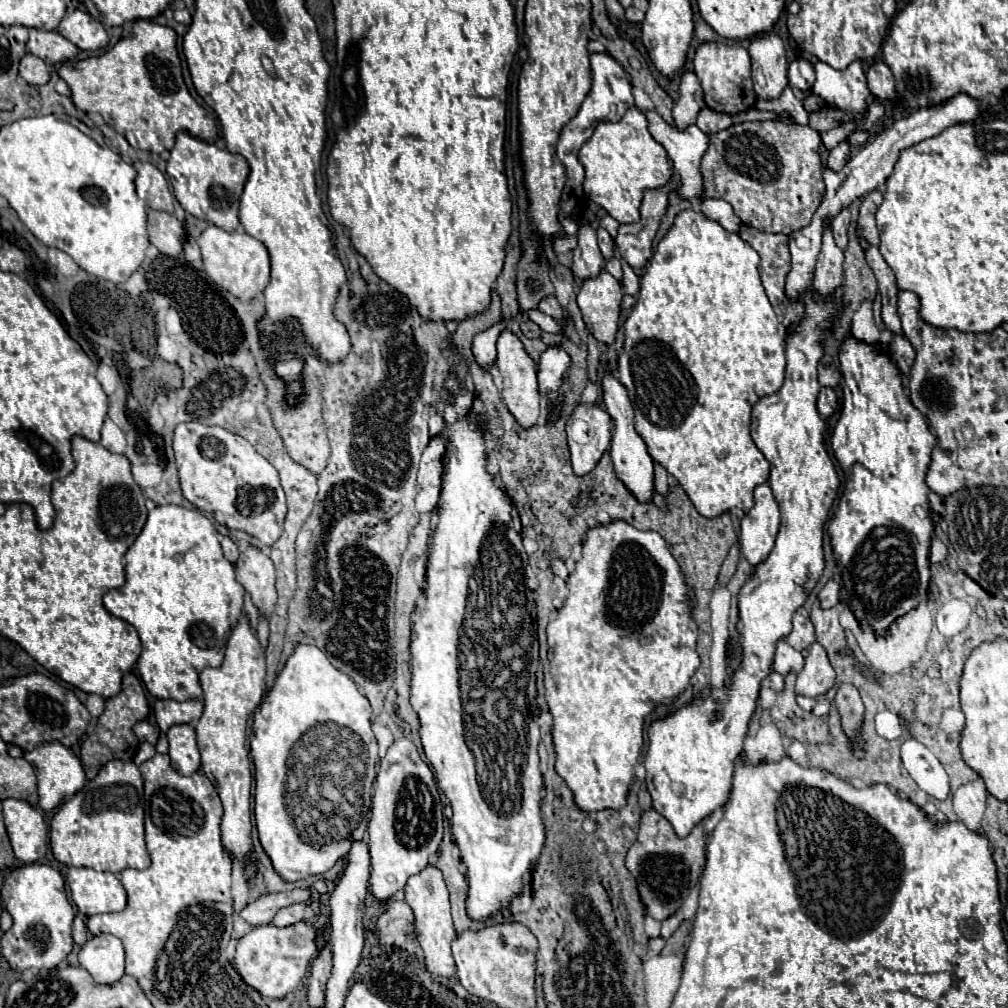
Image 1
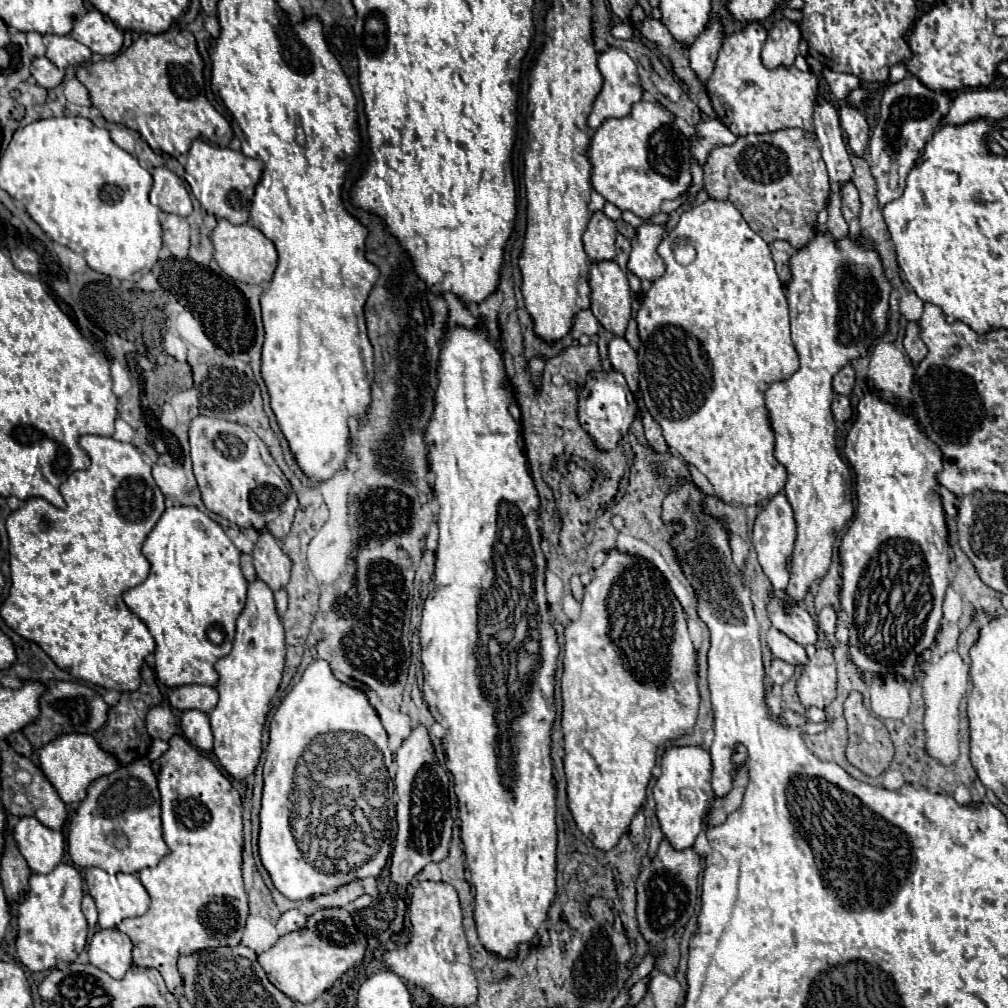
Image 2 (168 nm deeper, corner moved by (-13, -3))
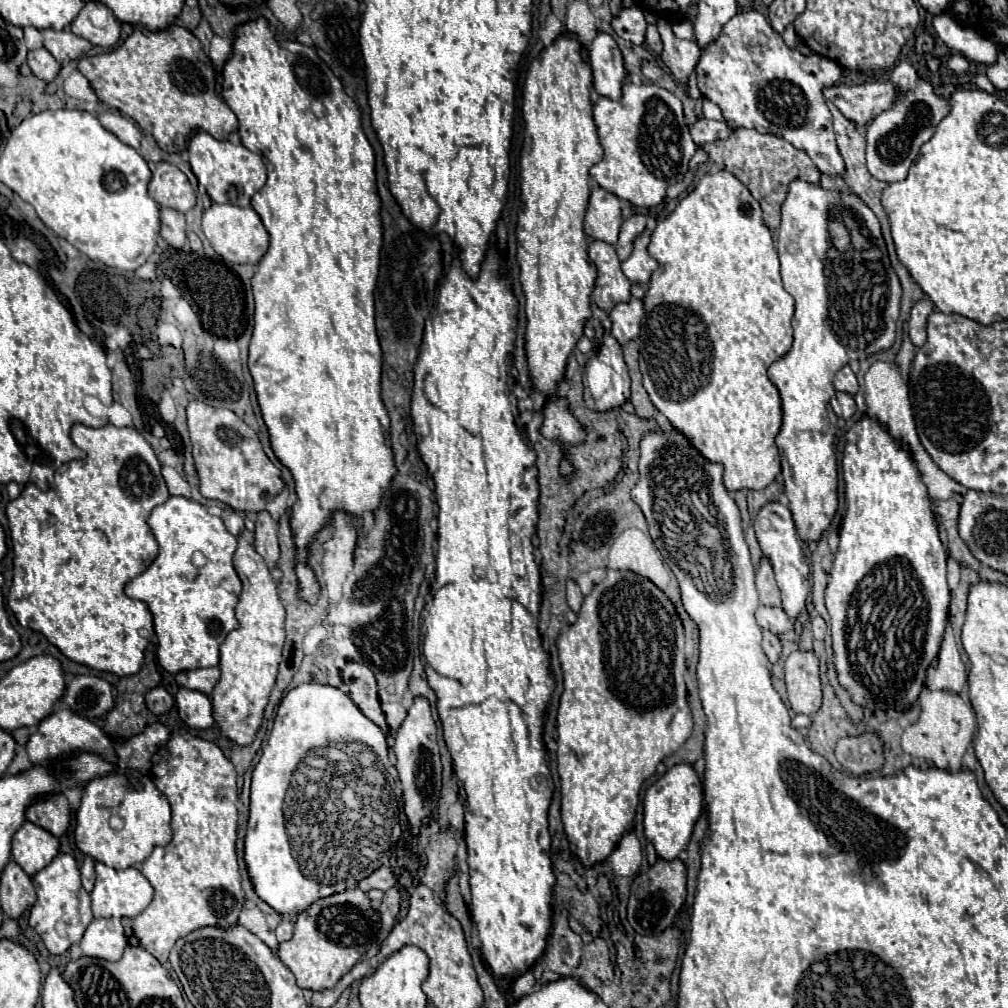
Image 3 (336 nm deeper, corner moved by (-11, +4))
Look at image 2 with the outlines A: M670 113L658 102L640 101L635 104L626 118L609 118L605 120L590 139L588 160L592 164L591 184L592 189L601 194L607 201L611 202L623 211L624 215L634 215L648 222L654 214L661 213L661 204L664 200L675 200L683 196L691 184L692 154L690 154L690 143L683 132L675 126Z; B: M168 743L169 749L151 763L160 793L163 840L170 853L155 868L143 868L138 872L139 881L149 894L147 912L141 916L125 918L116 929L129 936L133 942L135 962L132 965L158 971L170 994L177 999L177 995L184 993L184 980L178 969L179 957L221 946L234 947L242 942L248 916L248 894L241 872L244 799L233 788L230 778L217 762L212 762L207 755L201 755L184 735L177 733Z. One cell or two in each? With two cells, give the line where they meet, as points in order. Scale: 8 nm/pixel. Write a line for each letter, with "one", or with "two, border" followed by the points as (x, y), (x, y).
A: one
B: one

